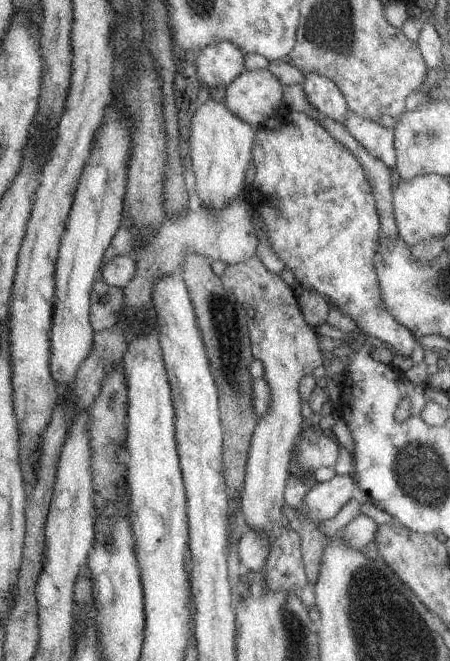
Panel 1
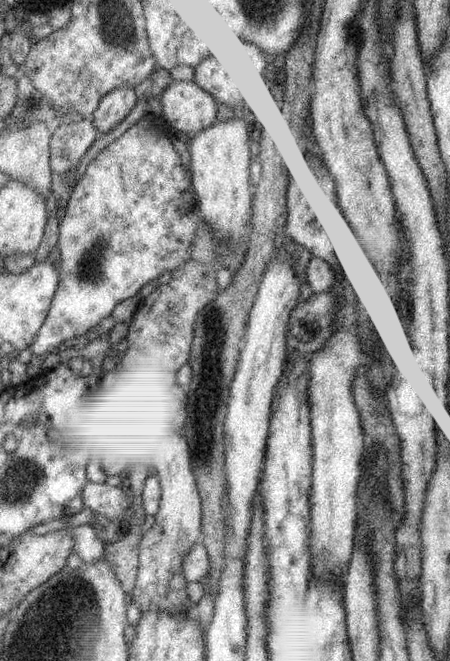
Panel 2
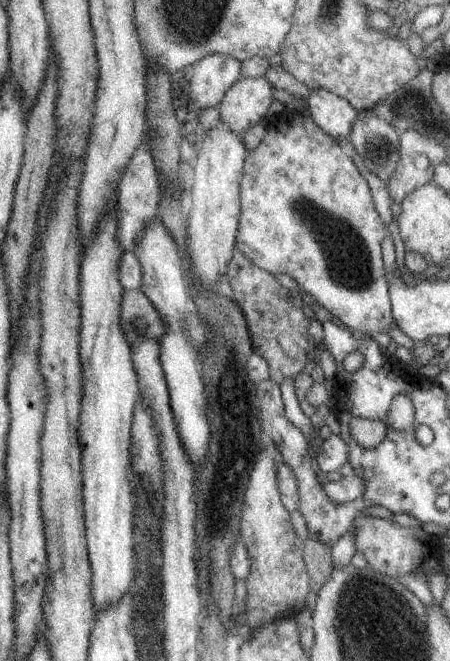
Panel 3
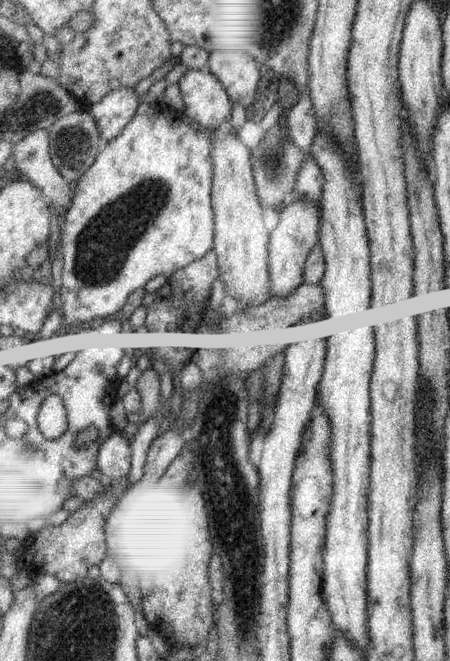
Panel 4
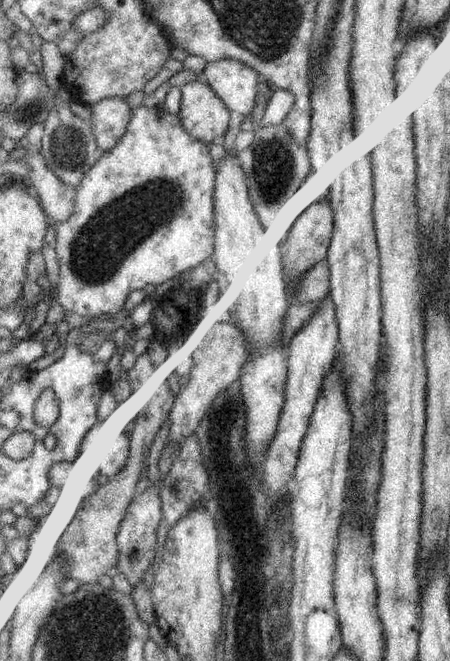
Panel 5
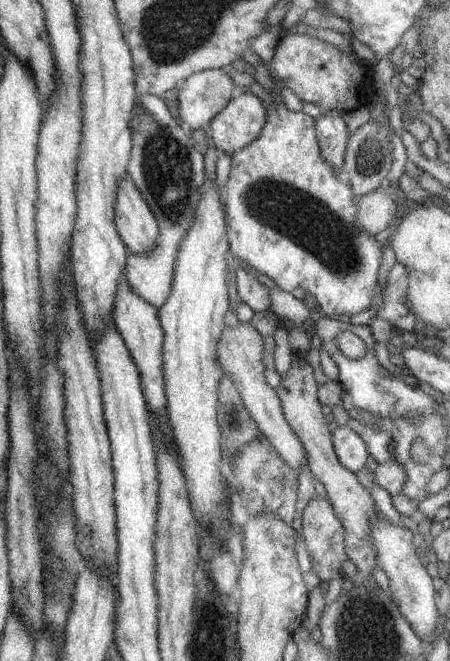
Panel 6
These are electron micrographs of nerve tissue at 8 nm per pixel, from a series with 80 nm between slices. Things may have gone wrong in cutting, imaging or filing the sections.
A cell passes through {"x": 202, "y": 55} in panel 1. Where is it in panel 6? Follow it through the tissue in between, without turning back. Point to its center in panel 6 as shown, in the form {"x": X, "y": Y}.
{"x": 203, "y": 96}

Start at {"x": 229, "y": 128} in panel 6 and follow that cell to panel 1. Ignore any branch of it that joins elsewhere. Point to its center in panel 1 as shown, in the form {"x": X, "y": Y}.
{"x": 255, "y": 95}

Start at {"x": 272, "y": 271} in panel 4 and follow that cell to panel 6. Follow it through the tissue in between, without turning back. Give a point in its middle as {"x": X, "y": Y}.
{"x": 137, "y": 225}

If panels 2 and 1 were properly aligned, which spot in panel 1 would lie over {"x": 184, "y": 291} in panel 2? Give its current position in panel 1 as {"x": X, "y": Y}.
{"x": 256, "y": 285}

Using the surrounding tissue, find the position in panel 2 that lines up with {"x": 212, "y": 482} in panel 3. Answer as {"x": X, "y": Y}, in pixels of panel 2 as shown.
{"x": 229, "y": 487}

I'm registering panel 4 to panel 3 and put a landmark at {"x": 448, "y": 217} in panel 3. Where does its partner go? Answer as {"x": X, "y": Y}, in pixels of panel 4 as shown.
{"x": 0, "y": 209}

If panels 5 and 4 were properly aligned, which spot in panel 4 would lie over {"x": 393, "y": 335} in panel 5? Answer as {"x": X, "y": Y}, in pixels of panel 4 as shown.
{"x": 387, "y": 335}

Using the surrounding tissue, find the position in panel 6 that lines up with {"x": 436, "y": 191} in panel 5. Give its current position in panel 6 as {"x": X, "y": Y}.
{"x": 17, "y": 188}

